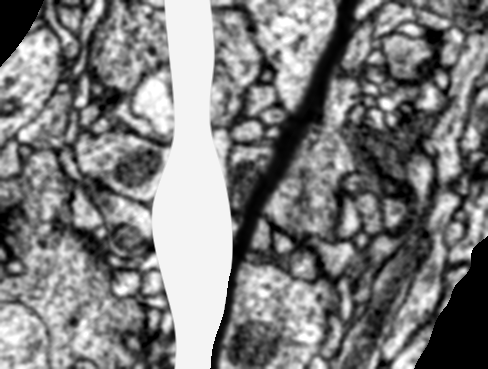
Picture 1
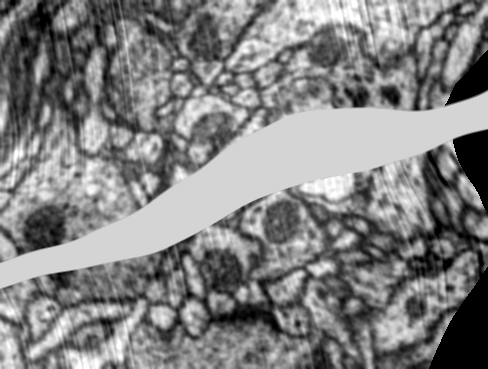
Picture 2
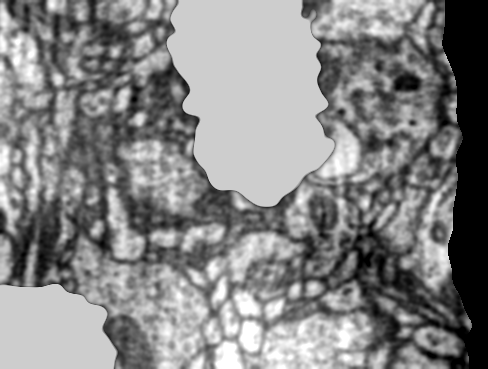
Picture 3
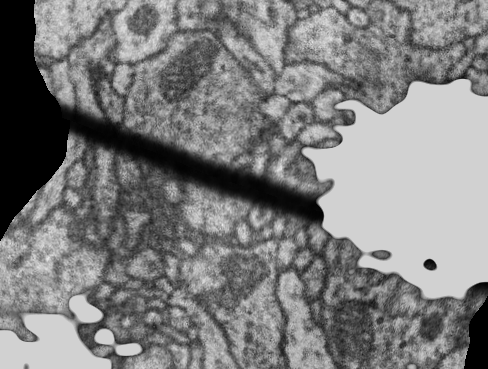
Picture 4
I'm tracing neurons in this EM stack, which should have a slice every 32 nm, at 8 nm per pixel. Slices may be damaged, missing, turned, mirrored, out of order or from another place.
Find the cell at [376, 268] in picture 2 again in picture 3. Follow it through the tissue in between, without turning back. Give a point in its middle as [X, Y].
[396, 237]

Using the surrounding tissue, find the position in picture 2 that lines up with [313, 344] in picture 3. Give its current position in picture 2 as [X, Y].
[255, 358]

